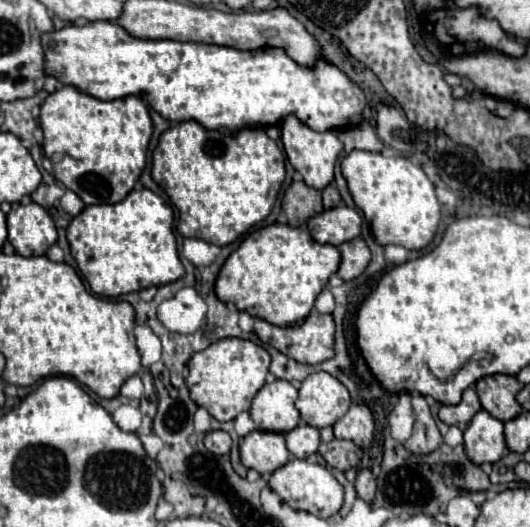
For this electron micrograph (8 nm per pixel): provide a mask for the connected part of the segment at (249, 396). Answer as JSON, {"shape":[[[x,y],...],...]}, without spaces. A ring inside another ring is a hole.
{"shape":[[[228,337],[212,343],[204,351],[192,355],[188,369],[190,375],[186,379],[190,397],[204,407],[218,421],[232,421],[242,411],[248,411],[254,395],[266,383],[270,367],[270,353],[248,339]]]}

